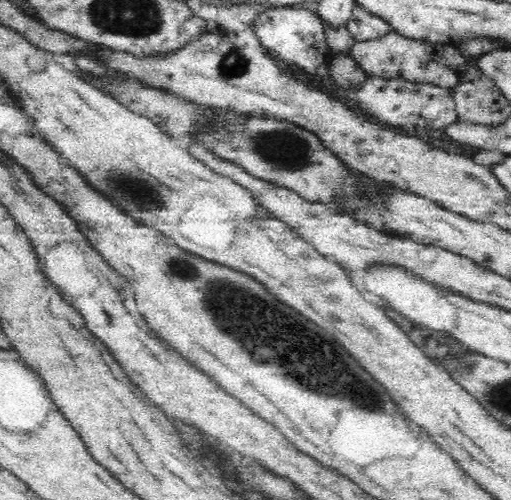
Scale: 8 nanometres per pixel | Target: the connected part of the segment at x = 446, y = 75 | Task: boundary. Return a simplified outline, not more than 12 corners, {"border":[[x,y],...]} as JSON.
{"border":[[395,30],[349,54],[369,76],[452,89],[476,63]]}

